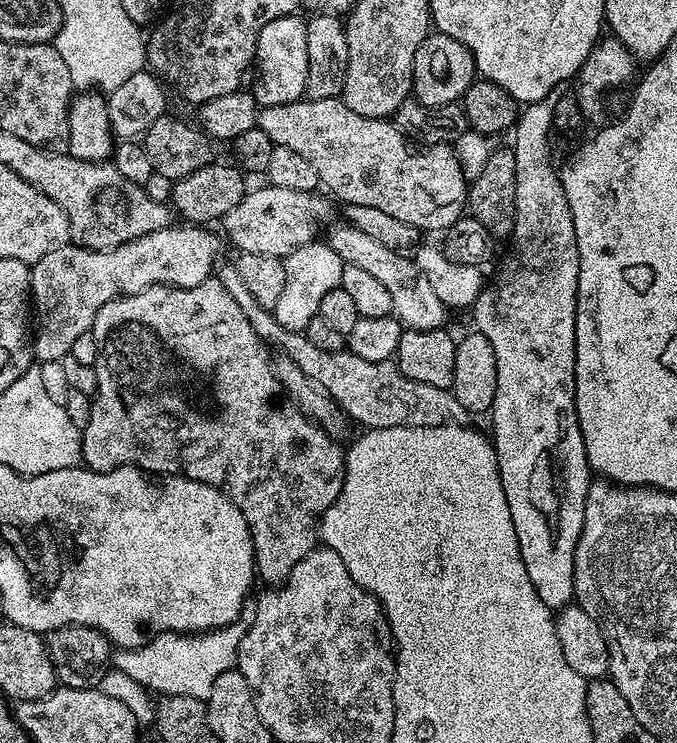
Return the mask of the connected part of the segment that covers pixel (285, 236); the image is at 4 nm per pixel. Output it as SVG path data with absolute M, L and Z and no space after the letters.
M263 186L264 188L256 188L253 190L245 191L244 197L242 198L242 202L238 202L238 206L234 206L233 208L227 209L225 211L223 217L222 217L222 223L224 223L224 232L223 235L226 237L228 235L228 240L230 243L233 244L234 247L236 247L236 250L239 250L240 252L249 252L250 254L270 254L271 256L278 256L278 257L286 257L289 256L292 251L295 250L295 248L301 248L303 244L311 244L313 241L317 239L316 231L321 228L322 225L329 219L327 218L328 215L331 214L332 208L330 205L327 204L326 201L323 200L322 197L320 197L321 193L319 191L315 192L303 192L302 190L282 190L281 188L274 188L271 186Z

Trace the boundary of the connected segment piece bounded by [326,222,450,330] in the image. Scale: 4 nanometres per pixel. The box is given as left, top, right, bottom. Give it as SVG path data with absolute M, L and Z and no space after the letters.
M339 223L327 225L329 228L326 243L330 246L330 250L334 250L345 264L353 264L366 270L373 278L378 278L382 286L386 286L393 313L405 329L434 330L443 328L449 323L447 320L450 309L442 302L442 298L438 298L438 294L434 294L430 282L426 282L426 278L418 270L415 259L408 257L407 260L404 257L407 255L403 251L382 246L382 242L369 238L363 230L358 230L353 224Z

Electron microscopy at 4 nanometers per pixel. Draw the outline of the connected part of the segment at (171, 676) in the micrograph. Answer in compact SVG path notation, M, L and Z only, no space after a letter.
M237 622L228 624L225 628L208 629L205 633L160 632L154 637L149 637L147 643L140 647L115 649L110 662L115 671L129 675L130 678L153 693L198 697L206 700L215 679L220 674L229 672L235 667L238 646L245 636L245 630L246 626Z

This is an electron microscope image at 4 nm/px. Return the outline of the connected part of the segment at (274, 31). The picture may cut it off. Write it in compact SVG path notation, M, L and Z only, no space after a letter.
M300 14L279 16L274 22L266 22L262 26L262 34L258 34L254 73L256 85L250 88L252 97L260 106L278 106L286 102L301 99L306 93L306 34L308 26L305 17Z

